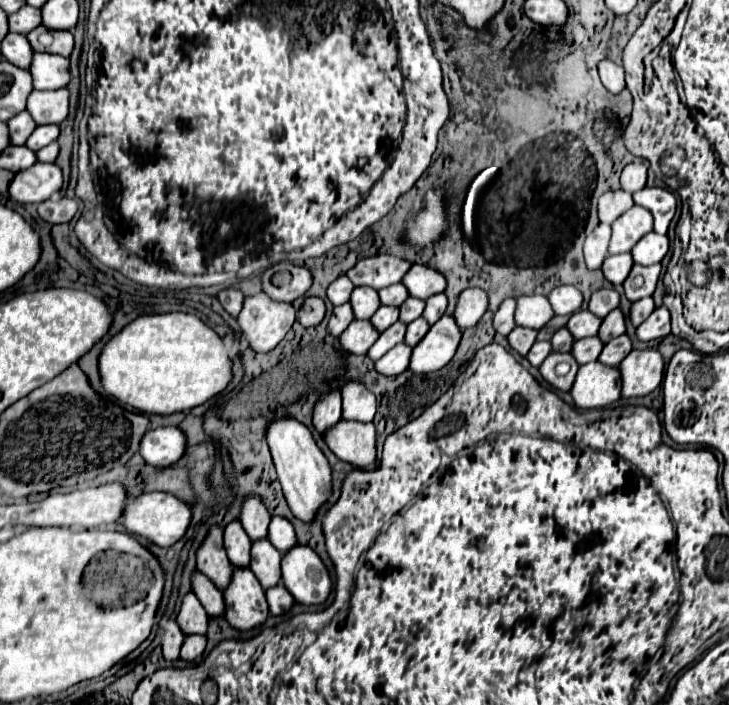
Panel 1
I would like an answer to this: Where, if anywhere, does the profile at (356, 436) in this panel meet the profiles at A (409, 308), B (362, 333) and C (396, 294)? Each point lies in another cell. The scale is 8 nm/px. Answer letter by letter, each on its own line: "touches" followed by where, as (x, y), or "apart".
A: apart
B: apart
C: apart

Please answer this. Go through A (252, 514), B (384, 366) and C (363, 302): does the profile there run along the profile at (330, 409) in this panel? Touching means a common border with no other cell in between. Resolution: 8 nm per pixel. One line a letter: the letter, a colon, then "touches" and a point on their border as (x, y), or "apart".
A: apart
B: apart
C: apart

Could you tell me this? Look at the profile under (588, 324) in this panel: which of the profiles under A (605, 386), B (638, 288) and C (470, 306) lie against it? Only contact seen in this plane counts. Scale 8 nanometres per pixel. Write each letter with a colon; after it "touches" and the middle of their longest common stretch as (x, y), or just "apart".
A: apart
B: apart
C: apart

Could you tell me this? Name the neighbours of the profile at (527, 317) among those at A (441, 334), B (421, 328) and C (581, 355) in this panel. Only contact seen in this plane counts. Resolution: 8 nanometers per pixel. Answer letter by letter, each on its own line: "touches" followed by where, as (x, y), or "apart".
A: apart
B: apart
C: apart

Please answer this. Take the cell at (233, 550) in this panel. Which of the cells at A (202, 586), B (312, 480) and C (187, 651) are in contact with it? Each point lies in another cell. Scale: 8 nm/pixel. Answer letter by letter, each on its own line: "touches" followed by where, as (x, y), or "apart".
A: apart
B: apart
C: apart

